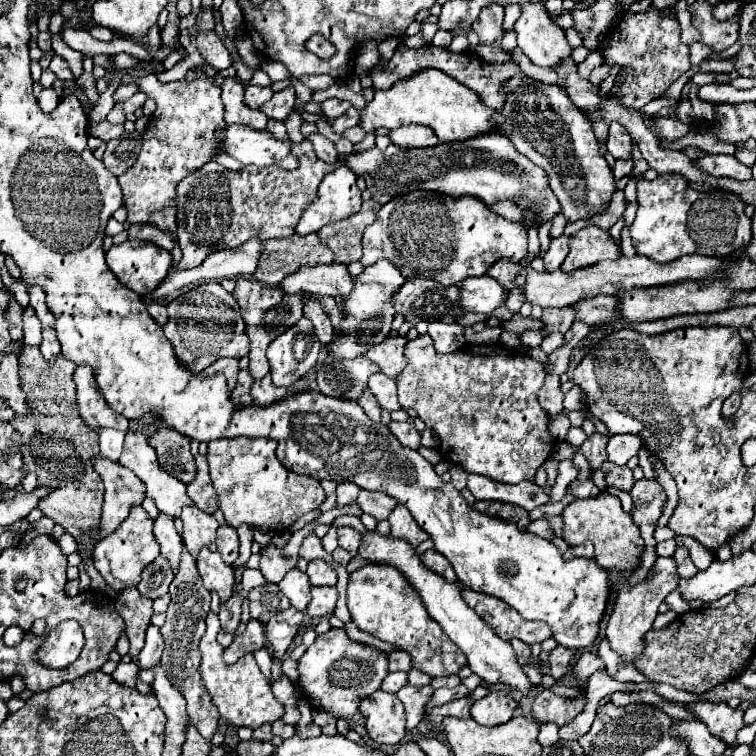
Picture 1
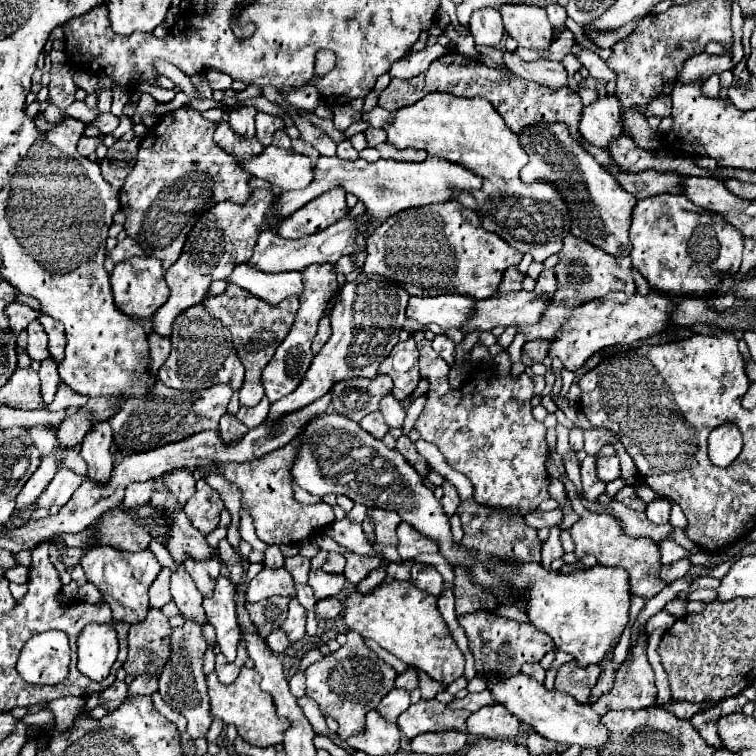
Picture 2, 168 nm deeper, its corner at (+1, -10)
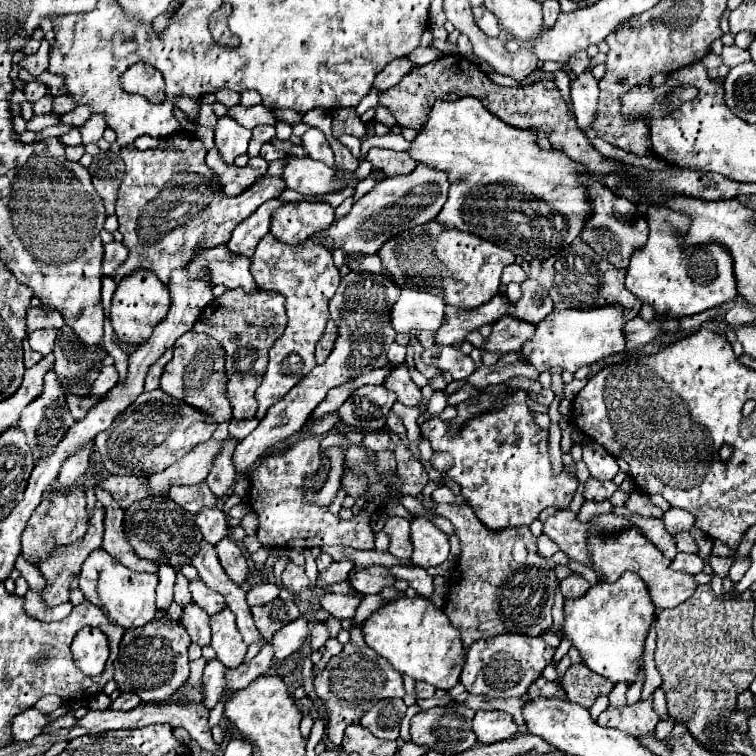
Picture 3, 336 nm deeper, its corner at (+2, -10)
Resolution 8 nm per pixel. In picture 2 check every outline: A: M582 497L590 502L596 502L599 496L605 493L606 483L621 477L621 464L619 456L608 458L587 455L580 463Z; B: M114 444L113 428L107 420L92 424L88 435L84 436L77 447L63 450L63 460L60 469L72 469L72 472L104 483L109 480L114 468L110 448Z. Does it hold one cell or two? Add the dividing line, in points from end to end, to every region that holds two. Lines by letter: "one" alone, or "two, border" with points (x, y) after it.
A: two, border (597, 458), (595, 461), (595, 473), (606, 482)
B: two, border (78, 447), (81, 458), (87, 465), (88, 476)

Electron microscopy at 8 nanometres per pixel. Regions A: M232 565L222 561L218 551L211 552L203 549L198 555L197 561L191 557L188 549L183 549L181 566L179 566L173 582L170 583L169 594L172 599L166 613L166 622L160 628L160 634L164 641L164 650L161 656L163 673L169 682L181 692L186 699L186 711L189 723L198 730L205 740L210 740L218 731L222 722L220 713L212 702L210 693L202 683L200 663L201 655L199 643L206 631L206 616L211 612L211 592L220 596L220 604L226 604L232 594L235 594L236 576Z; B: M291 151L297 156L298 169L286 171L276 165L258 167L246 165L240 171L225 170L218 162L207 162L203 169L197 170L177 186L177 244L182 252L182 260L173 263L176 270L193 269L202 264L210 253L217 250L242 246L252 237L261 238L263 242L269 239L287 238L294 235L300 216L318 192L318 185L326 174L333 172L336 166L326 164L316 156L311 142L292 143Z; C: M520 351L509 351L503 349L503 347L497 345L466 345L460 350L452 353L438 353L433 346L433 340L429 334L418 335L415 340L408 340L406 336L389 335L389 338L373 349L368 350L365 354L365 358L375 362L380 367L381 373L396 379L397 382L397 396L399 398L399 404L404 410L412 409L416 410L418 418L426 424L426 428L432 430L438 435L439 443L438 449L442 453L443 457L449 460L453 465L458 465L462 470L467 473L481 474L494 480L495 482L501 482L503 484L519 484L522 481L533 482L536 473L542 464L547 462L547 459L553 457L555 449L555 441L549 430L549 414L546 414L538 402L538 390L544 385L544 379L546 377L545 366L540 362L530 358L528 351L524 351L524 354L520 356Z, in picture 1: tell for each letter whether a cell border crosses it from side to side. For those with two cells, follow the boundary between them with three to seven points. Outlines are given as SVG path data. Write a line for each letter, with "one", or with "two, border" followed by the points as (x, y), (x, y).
A: two, border (197, 561), (197, 572), (201, 577), (201, 582), (210, 592)
B: one
C: two, border (408, 340), (404, 346), (404, 355), (408, 363), (396, 379)

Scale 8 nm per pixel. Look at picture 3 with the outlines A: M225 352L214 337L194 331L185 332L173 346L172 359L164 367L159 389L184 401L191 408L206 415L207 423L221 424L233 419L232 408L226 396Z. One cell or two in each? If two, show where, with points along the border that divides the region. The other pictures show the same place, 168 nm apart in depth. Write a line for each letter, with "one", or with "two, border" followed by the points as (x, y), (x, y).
A: one

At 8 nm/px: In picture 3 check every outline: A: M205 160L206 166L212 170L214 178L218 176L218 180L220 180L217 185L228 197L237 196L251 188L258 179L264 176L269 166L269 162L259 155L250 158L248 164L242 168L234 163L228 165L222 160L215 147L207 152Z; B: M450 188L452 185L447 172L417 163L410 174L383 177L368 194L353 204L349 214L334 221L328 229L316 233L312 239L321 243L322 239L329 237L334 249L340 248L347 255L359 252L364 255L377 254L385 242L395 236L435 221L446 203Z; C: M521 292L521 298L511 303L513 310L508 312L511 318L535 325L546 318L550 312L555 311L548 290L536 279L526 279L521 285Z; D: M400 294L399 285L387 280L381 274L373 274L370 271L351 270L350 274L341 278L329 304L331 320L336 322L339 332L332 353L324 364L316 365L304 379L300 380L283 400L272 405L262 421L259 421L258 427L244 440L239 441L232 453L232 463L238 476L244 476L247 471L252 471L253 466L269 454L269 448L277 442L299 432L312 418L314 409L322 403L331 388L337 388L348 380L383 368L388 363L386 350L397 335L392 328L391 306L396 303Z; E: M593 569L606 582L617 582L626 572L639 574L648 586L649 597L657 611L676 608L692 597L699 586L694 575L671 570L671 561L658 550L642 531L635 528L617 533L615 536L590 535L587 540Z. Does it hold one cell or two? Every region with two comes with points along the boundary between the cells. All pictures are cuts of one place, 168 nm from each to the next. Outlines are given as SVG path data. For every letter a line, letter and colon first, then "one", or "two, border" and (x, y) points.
A: one
B: one
C: one
D: one
E: one

